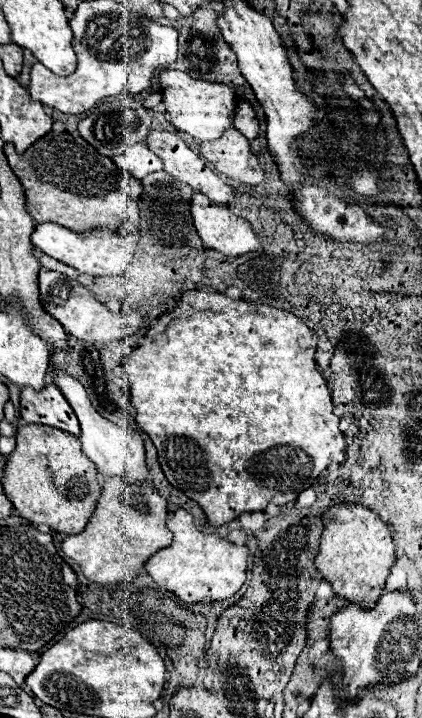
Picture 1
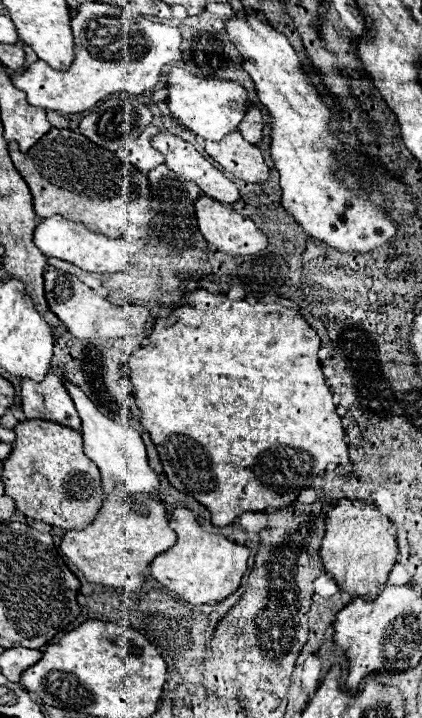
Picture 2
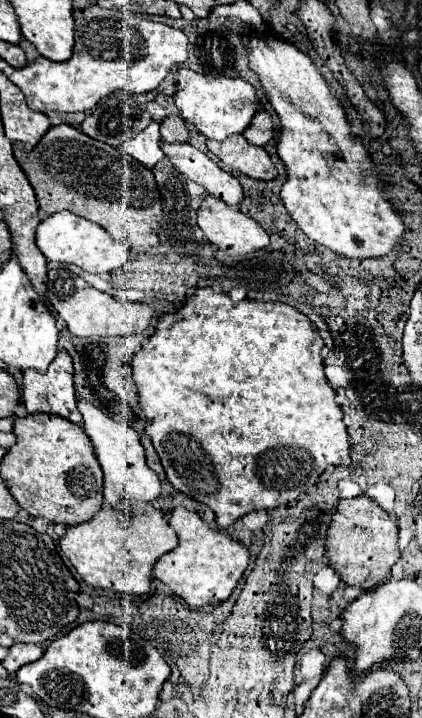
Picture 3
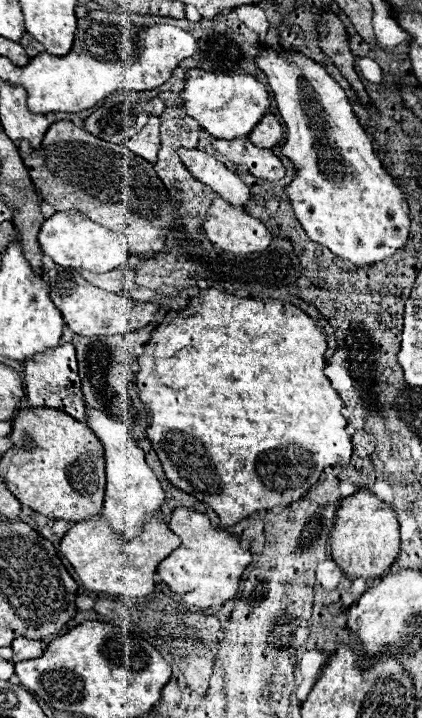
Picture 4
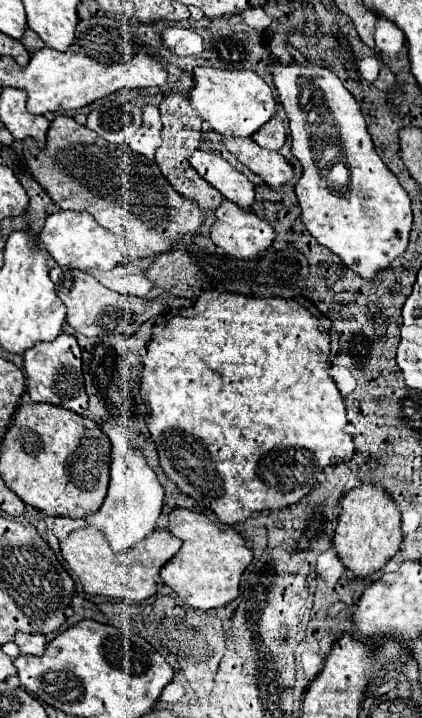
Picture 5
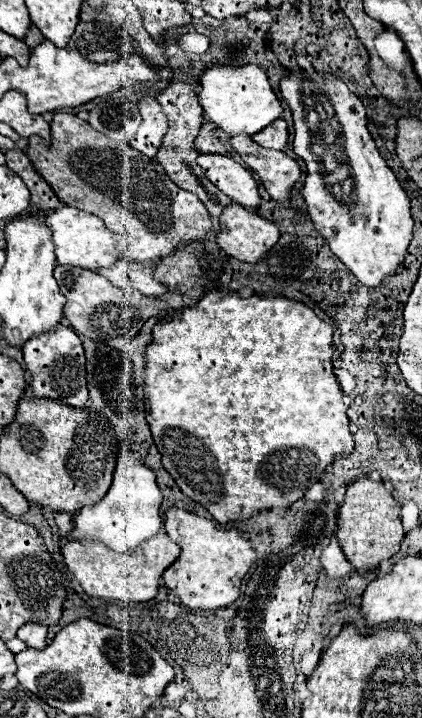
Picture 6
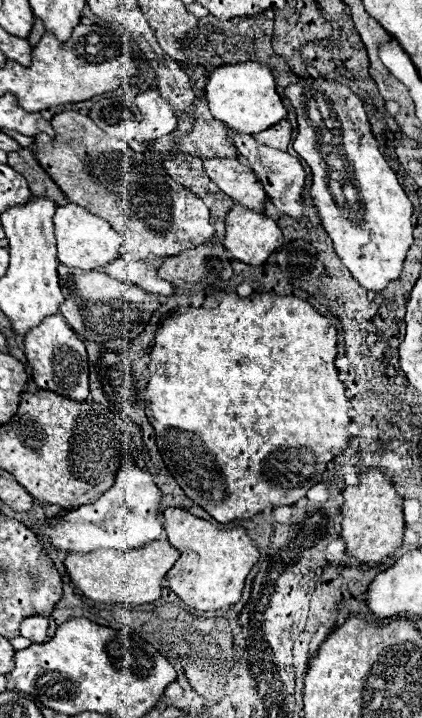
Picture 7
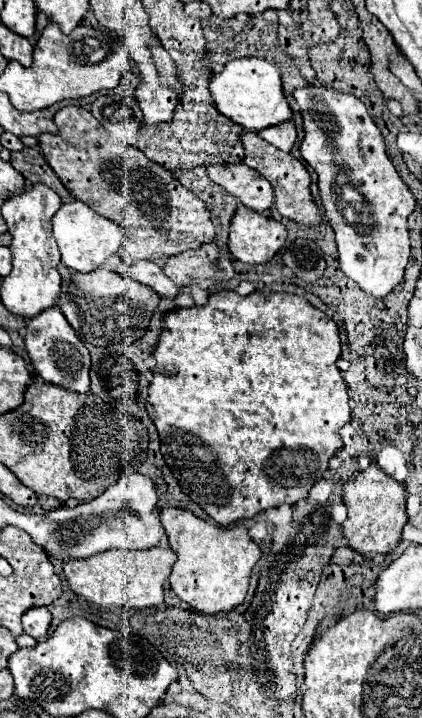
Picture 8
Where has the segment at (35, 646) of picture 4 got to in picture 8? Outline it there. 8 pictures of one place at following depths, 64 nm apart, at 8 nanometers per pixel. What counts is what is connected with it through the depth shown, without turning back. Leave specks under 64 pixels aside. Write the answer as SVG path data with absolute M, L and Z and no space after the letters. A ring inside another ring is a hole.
M34 606L28 612L24 612L22 626L26 634L34 636L36 640L44 640L50 628L50 620L52 620L52 614L48 612L46 606Z

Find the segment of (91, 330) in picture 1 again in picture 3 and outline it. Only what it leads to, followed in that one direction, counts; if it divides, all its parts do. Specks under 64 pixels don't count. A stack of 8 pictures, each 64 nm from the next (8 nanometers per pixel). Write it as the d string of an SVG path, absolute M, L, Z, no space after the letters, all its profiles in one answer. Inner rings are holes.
M66 268L48 270L48 290L46 298L56 310L56 314L66 322L66 328L80 338L90 336L126 336L126 334L140 334L150 326L154 316L154 308L140 302L130 300L116 300L110 294L104 294L84 282L80 276Z

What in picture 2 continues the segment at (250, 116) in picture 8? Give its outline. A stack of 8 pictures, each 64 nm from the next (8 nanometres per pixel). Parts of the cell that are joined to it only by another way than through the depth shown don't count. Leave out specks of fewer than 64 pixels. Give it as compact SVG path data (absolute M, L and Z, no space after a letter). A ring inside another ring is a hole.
M182 68L168 72L168 108L180 126L192 130L202 140L222 140L226 134L236 132L250 106L248 90L232 80L206 80Z

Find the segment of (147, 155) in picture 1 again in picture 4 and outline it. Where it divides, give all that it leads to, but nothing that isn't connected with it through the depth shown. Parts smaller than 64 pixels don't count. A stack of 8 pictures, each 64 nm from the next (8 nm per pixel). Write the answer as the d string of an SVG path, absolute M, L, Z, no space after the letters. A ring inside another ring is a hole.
M148 114L148 124L136 136L132 136L126 142L126 146L134 154L138 154L144 160L154 164L158 148L160 148L160 134L158 134L158 130L160 130L160 118L156 114Z

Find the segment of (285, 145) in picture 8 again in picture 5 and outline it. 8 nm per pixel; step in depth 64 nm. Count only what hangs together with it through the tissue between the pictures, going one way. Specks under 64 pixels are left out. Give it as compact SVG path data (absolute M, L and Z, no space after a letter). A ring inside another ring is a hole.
M272 118L270 122L266 122L258 132L254 132L252 140L268 150L280 150L286 142L286 128L284 122L280 118Z

